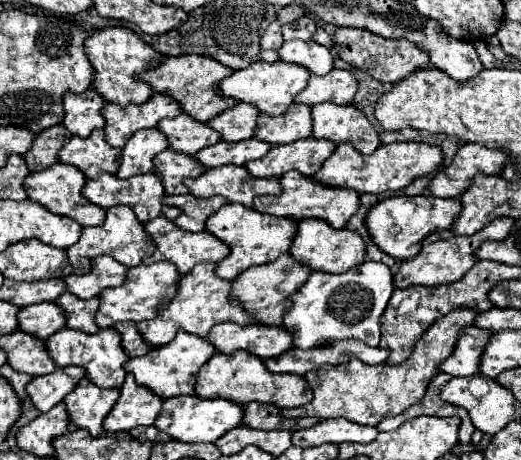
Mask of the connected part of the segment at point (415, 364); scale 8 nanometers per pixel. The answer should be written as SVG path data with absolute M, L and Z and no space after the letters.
M454 309L452 313L438 319L416 343L414 353L402 365L362 365L362 361L348 361L346 365L322 365L306 373L306 381L312 389L314 399L308 405L296 409L282 409L282 417L344 417L360 425L378 425L386 417L394 417L408 409L410 405L422 401L426 395L428 383L434 375L440 373L440 363L452 355L460 331L474 325L478 311L476 309Z

